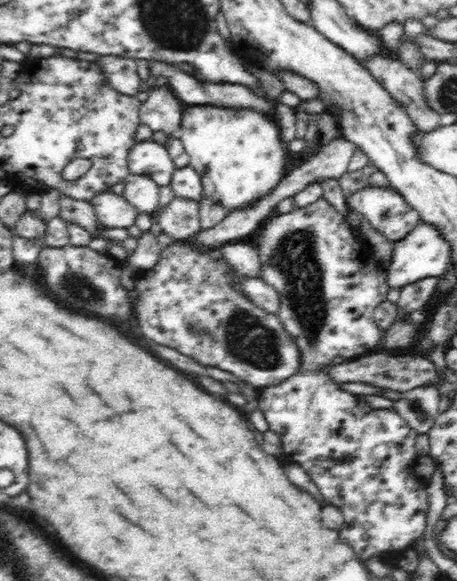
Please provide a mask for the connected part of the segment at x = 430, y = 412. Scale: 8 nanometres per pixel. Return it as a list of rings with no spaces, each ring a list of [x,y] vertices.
[[[435,385],[418,387],[403,393],[403,398],[395,400],[393,410],[401,414],[417,435],[427,435],[439,416],[439,388]]]

